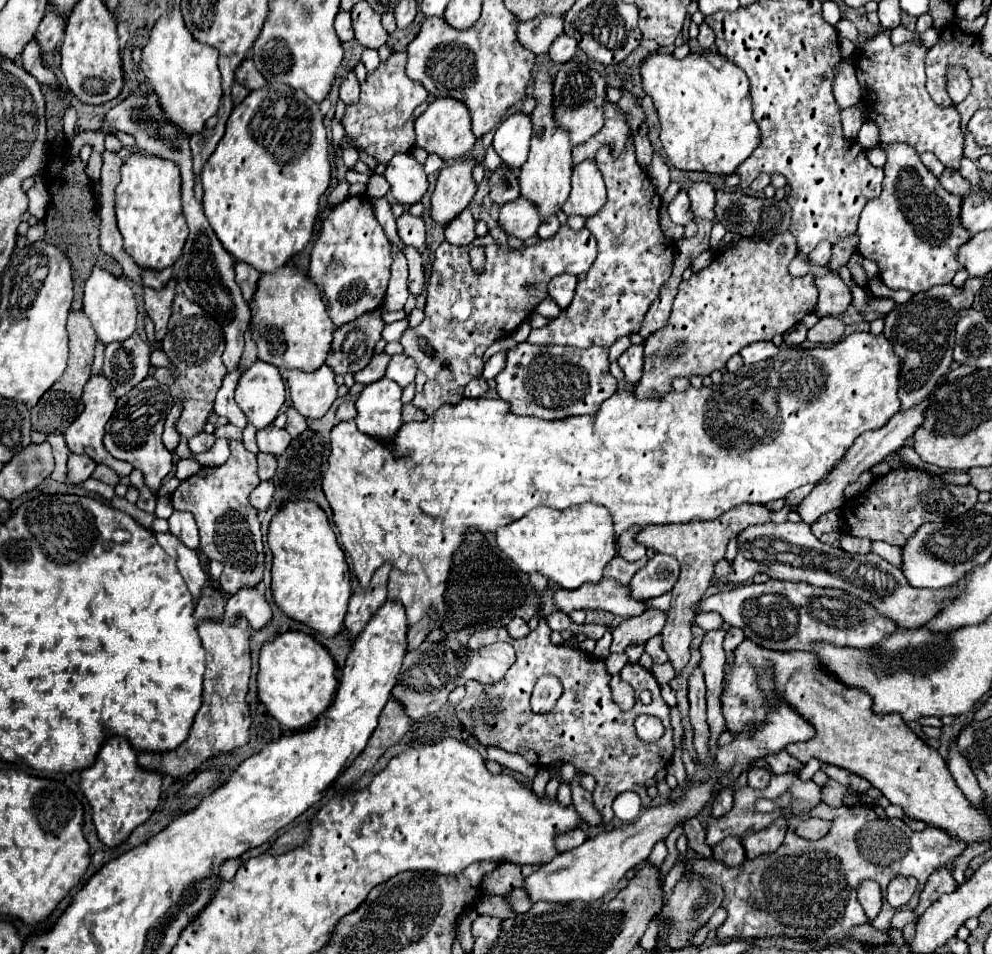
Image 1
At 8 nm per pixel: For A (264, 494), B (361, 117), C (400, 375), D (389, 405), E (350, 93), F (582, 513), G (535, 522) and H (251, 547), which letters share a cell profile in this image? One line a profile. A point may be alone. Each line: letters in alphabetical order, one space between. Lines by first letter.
A
B
C
D
E
F G
H

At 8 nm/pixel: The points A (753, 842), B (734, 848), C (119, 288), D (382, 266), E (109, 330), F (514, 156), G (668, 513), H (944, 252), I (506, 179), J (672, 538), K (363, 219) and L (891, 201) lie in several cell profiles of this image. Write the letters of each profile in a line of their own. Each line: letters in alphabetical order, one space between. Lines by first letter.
A
B
C E
D K
F
G
H L
I
J

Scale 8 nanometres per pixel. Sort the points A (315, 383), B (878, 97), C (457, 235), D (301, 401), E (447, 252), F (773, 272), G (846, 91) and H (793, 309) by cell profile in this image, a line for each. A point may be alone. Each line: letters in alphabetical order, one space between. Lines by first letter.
A D
B
C
E
F H
G

